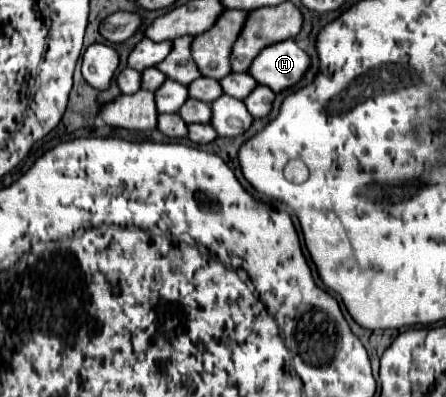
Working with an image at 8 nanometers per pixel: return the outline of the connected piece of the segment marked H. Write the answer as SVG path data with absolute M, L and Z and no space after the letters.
M285 40L261 50L261 54L253 60L249 74L273 92L283 92L299 84L309 66L309 54L301 50L295 40Z

